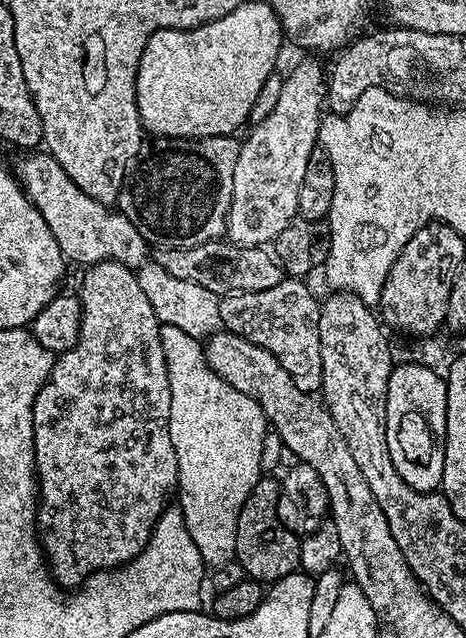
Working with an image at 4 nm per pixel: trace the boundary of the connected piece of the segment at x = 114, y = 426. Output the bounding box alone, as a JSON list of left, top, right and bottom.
[33,273,177,589]

